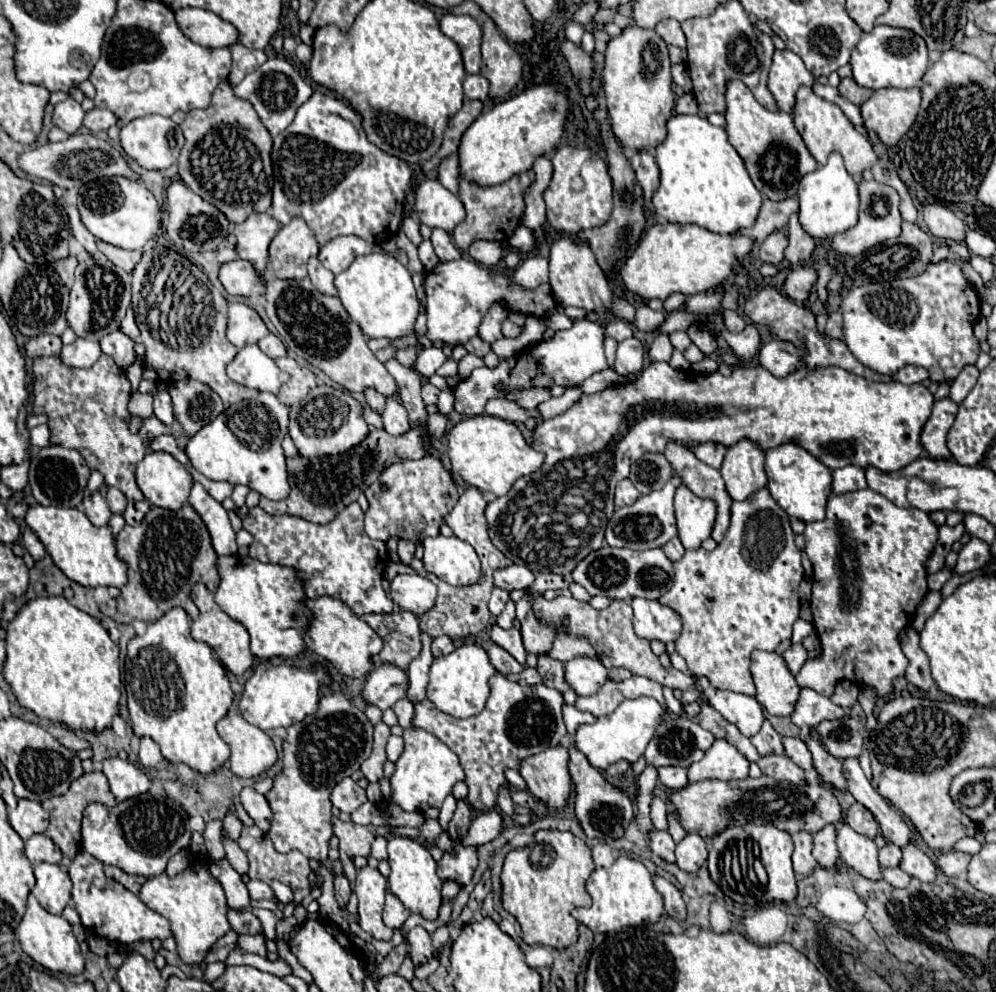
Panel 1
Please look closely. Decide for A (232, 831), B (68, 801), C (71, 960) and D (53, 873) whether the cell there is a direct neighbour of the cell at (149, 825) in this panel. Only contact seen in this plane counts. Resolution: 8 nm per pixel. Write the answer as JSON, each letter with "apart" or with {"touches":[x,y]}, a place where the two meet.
{"A":"apart","B":{"touches":[83,812]},"C":"apart","D":"apart"}

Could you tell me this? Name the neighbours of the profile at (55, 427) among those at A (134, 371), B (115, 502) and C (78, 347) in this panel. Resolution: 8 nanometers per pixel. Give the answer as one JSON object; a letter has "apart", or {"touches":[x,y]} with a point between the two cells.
{"A":{"touches":[128,380]},"B":{"touches":[120,491]},"C":{"touches":[77,367]}}

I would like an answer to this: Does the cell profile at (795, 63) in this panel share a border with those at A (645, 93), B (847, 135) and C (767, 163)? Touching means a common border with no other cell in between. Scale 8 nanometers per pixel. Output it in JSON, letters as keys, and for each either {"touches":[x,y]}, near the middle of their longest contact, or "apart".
{"A":"apart","B":{"touches":[796,96]},"C":{"touches":[784,111]}}

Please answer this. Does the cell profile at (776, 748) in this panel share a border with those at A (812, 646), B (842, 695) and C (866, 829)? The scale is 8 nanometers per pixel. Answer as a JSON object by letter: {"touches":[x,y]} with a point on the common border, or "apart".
{"A":"apart","B":"apart","C":"apart"}

